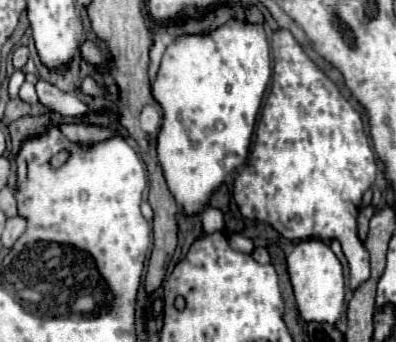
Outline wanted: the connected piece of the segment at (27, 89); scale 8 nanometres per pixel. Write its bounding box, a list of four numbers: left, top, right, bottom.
[19,83,37,103]

